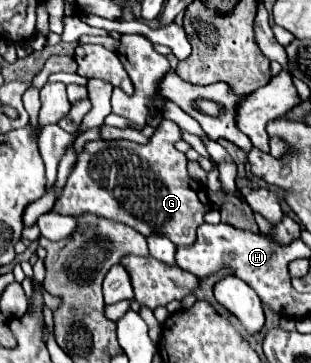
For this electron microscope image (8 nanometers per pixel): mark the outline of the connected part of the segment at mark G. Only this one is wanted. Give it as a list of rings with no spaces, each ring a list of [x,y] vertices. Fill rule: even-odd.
[[[164,119],[156,133],[150,137],[150,143],[138,145],[132,141],[88,141],[78,155],[76,167],[72,169],[66,185],[62,187],[62,195],[54,203],[54,211],[60,215],[96,215],[106,217],[116,223],[124,223],[144,237],[150,235],[164,235],[178,247],[190,247],[196,239],[196,227],[204,223],[204,213],[208,213],[212,207],[206,199],[206,191],[200,183],[192,181],[186,173],[186,155],[176,149],[176,143],[182,139],[182,129],[174,123]]]

